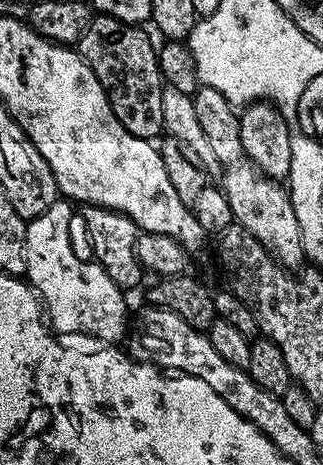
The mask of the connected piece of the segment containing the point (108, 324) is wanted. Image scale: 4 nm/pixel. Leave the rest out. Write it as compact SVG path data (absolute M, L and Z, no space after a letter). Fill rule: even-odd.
M57 199L42 215L25 224L26 280L36 290L47 320L57 334L85 333L97 337L100 343L123 342L130 325L130 309L128 313L124 306L125 294L95 259L83 261L76 254L72 246L72 217L74 221L73 202Z

